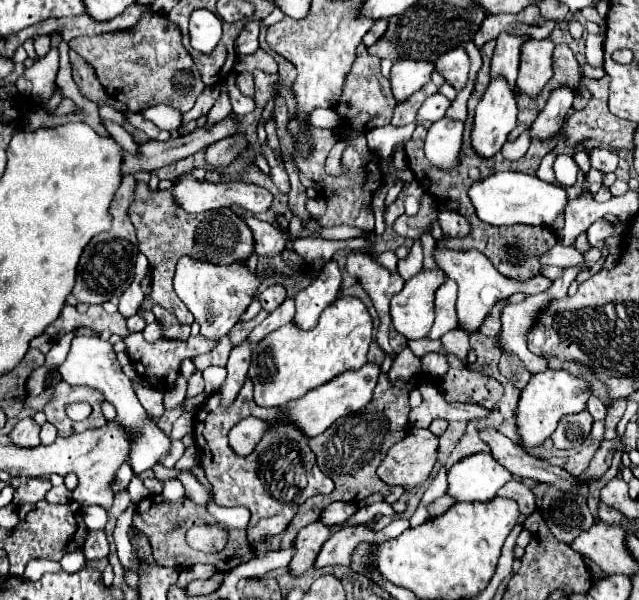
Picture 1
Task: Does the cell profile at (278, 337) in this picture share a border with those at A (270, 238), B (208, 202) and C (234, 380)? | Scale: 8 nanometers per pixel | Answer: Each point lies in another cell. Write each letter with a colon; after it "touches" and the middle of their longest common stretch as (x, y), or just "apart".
A: apart
B: apart
C: touches (250, 361)

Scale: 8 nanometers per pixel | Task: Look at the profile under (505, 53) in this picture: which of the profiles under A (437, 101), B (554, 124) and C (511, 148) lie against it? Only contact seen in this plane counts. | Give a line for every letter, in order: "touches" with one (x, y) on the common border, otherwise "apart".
A: apart
B: apart
C: apart

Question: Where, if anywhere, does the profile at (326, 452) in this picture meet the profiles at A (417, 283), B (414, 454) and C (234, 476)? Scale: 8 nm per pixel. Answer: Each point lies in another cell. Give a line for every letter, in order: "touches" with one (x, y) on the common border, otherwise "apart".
A: apart
B: touches (383, 460)
C: touches (323, 473)

